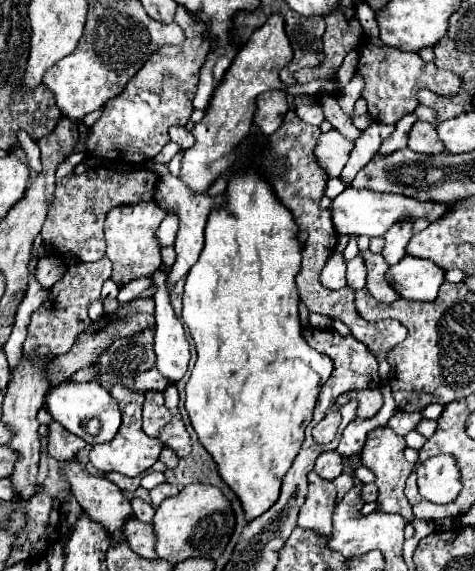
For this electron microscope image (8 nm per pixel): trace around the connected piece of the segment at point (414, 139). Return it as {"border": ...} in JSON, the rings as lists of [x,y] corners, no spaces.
{"border":[[[416,121],[410,135],[408,135],[408,147],[412,151],[418,153],[428,153],[428,155],[436,155],[444,151],[442,141],[438,139],[436,127],[426,123],[426,121]]]}

